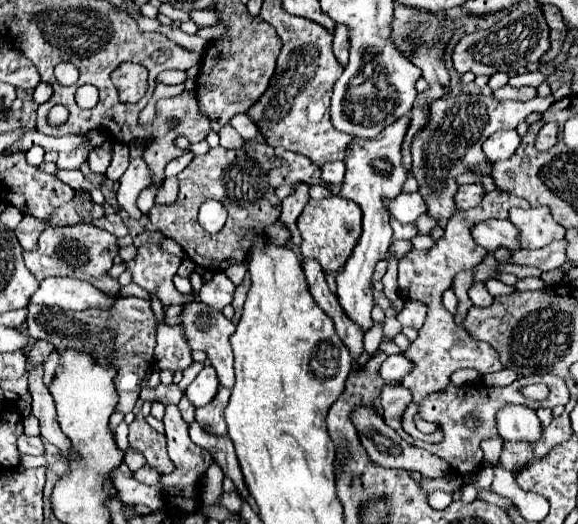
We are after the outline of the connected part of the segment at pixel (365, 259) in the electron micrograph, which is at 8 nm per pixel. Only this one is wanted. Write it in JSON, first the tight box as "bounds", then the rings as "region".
{"bounds":[337,117,409,331],"region":[[[401,117],[395,123],[387,125],[375,139],[353,139],[347,147],[345,157],[345,179],[341,183],[339,197],[355,201],[363,211],[363,231],[361,237],[345,263],[343,271],[337,275],[337,297],[345,313],[365,331],[373,325],[371,309],[373,309],[373,269],[375,263],[381,259],[387,259],[387,251],[393,243],[391,239],[391,225],[389,225],[389,213],[381,203],[381,197],[395,197],[401,193],[401,185],[407,179],[407,169],[403,165],[401,145],[407,133],[409,117]]]}

